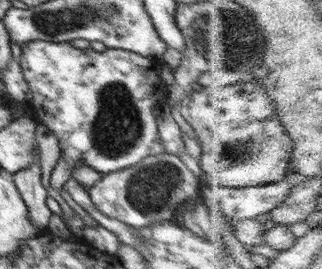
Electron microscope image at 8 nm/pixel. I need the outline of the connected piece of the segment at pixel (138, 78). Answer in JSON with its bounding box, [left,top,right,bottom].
[19,40,173,174]

